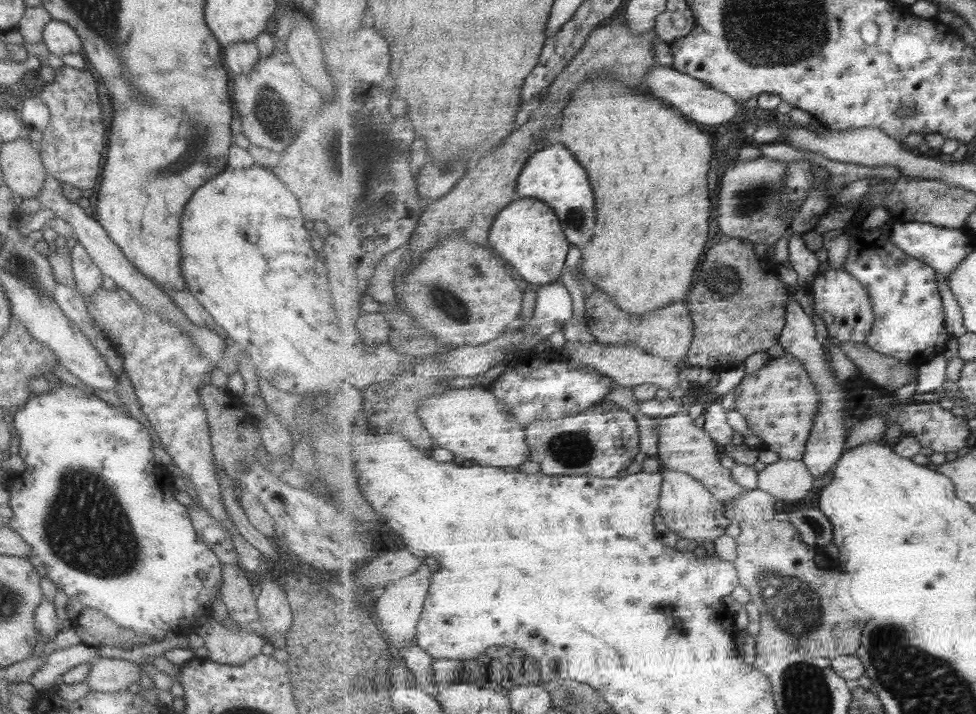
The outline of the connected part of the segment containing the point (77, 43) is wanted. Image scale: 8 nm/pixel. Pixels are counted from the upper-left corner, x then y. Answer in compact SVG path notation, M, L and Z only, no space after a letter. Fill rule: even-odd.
M54 18L43 29L42 42L46 44L49 52L59 57L83 50L82 39L74 28Z

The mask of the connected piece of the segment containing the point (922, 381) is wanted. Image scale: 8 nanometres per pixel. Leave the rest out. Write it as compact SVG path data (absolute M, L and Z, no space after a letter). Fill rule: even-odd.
M935 355L926 360L926 364L918 366L919 374L913 400L930 397L946 380L945 372L950 361L943 355Z

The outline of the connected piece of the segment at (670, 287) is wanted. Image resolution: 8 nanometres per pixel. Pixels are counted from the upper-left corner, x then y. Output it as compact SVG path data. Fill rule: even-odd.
M610 71L598 73L582 83L574 91L564 115L559 141L586 164L592 178L600 178L594 180L600 220L596 238L580 262L584 277L592 278L597 289L604 289L616 305L634 314L657 311L676 300L684 300L694 286L694 276L702 265L712 232L710 168L716 150L712 136L702 132L700 126L692 124L682 111L668 102L652 94L640 94L638 88L622 83L610 75Z

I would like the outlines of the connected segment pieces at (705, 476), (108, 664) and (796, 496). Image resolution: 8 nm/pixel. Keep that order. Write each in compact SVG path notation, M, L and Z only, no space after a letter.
M688 409L674 416L656 417L660 423L660 452L658 457L664 464L664 468L686 472L700 481L716 495L716 498L723 503L734 500L742 494L746 494L747 489L739 484L732 469L726 468L722 464L722 446L705 428L699 428L694 424L694 418L690 416Z
M111 656L110 658L98 658L92 663L89 672L84 683L88 685L90 691L105 690L109 693L118 693L120 691L128 690L129 686L134 683L138 684L142 678L143 671L136 663Z
M780 458L761 472L759 488L785 502L798 503L814 490L814 480L804 461Z

